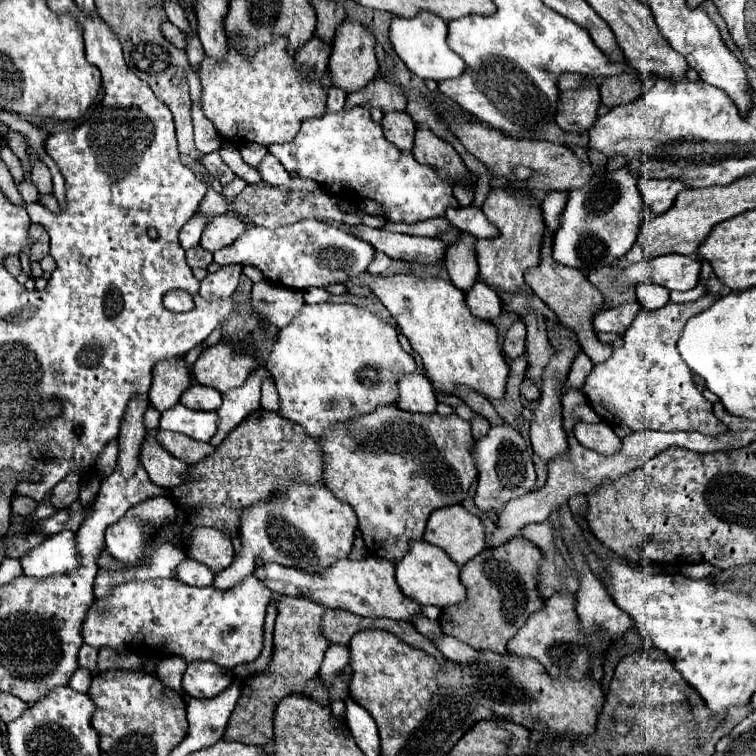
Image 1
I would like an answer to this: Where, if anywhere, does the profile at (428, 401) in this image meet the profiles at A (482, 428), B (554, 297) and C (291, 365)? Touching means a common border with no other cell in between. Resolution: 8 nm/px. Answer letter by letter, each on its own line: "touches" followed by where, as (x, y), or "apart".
A: apart
B: apart
C: touches (398, 382)

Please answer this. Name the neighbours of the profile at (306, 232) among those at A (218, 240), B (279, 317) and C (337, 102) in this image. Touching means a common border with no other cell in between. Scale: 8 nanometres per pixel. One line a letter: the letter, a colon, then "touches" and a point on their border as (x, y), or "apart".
A: touches (233, 241)
B: touches (283, 286)
C: apart

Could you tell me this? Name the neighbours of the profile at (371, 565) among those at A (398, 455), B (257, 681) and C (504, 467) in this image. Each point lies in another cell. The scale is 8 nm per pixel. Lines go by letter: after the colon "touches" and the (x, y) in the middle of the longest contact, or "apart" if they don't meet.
A: touches (382, 558)
B: touches (303, 597)
C: apart

